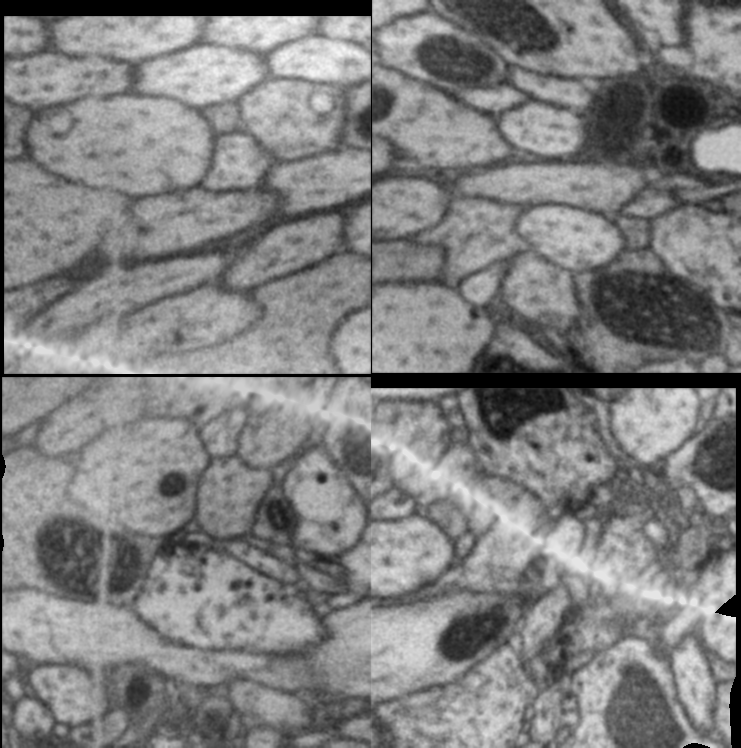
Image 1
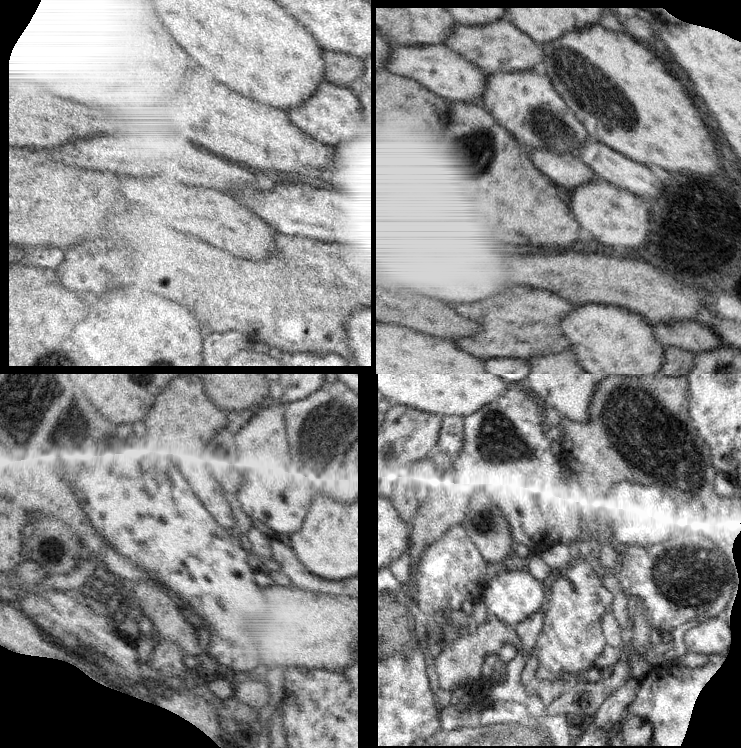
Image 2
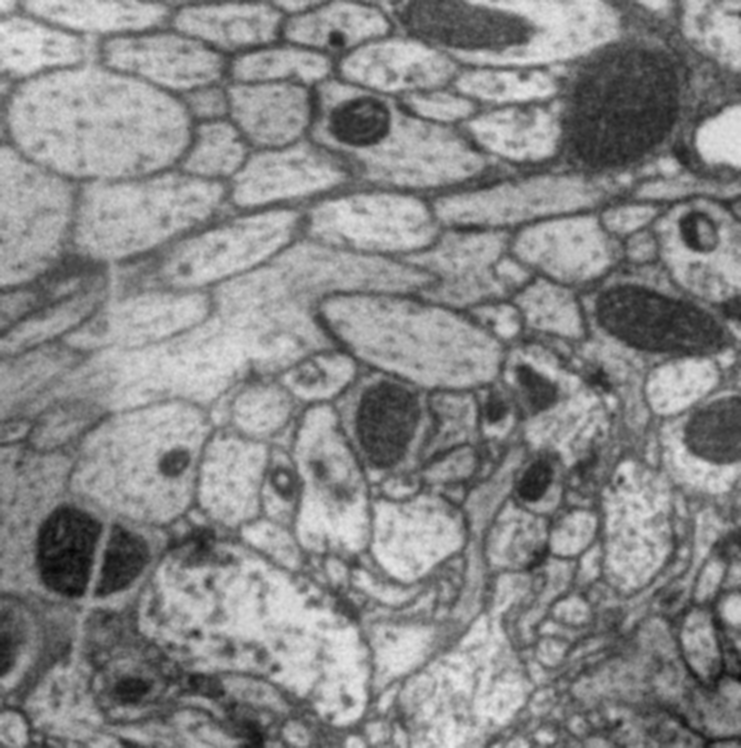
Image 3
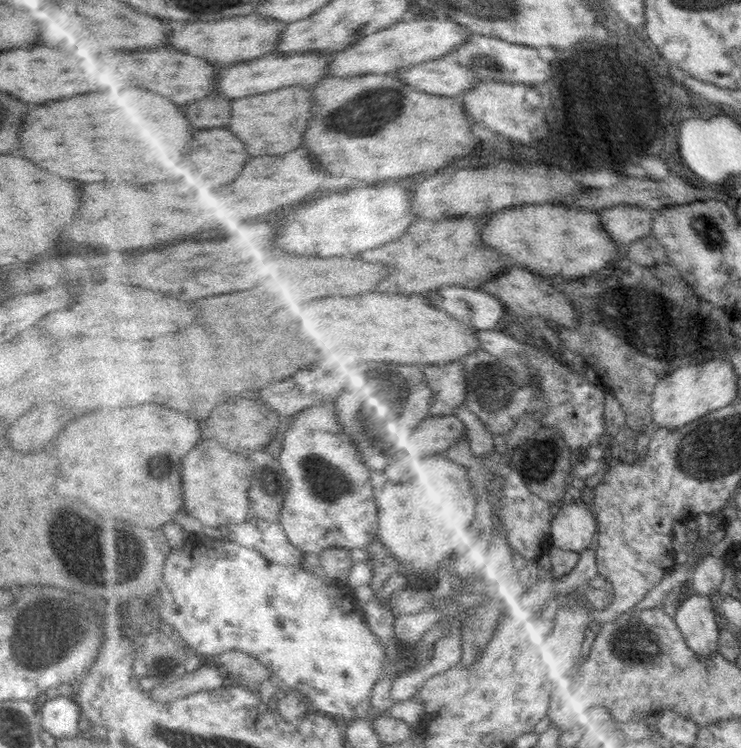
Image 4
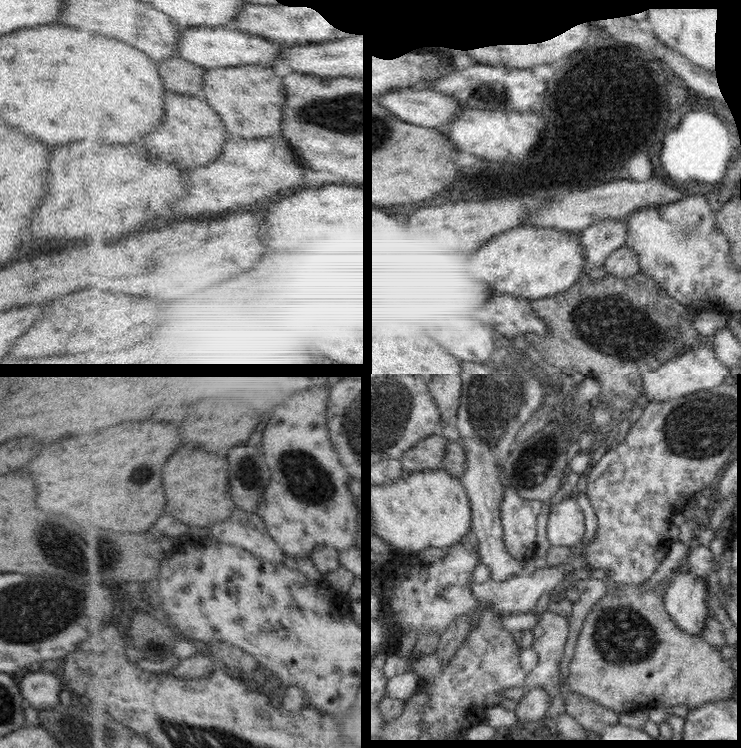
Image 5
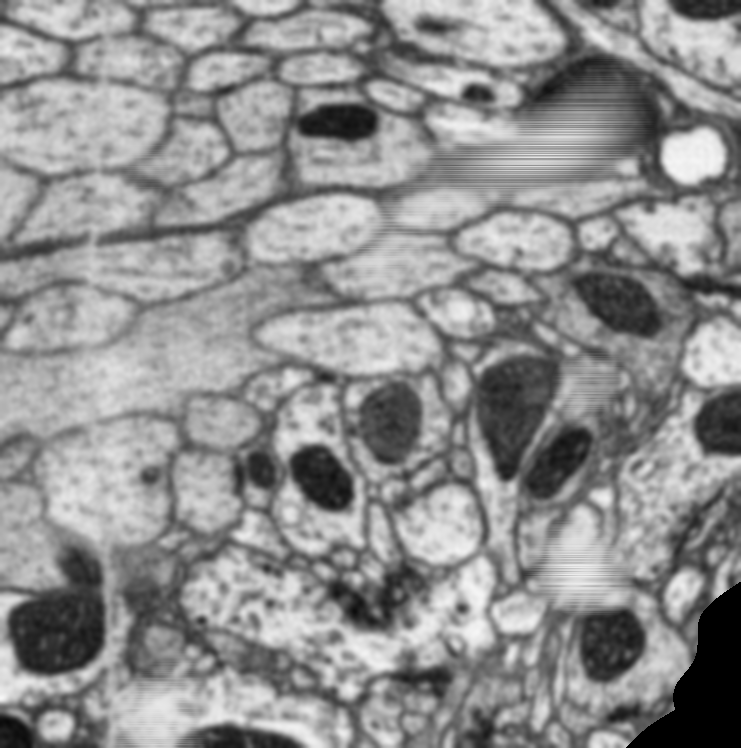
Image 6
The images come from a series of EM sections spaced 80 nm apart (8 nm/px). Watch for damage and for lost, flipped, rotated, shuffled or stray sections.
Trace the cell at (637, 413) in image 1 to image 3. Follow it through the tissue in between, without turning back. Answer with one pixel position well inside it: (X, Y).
(674, 388)

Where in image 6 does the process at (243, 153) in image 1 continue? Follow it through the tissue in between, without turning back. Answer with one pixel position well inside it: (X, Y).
(196, 149)

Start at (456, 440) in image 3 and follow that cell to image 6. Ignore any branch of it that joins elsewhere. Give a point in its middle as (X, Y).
(459, 383)

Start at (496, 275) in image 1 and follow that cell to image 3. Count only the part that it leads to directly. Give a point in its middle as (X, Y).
(504, 320)

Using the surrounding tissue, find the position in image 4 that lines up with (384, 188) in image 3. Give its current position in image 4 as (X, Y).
(383, 181)

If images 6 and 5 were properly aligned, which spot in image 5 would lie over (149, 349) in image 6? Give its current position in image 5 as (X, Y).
(154, 348)

